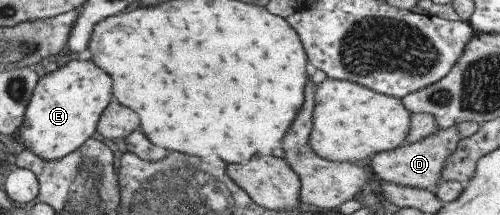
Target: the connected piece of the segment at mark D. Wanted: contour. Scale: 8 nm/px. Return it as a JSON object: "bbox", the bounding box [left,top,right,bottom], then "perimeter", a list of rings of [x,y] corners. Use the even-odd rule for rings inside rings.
{"bbox":[367,121,479,193],"perimeter":[[[473,121],[461,122],[450,128],[443,128],[443,130],[438,129],[435,133],[423,138],[423,140],[405,143],[399,146],[399,148],[395,148],[395,150],[382,151],[375,156],[371,156],[367,160],[368,169],[379,181],[403,187],[425,189],[433,193],[436,184],[439,182],[441,172],[443,172],[443,164],[453,154],[455,148],[457,148],[457,144],[463,138],[468,138],[475,134],[478,129],[479,124]]]}

